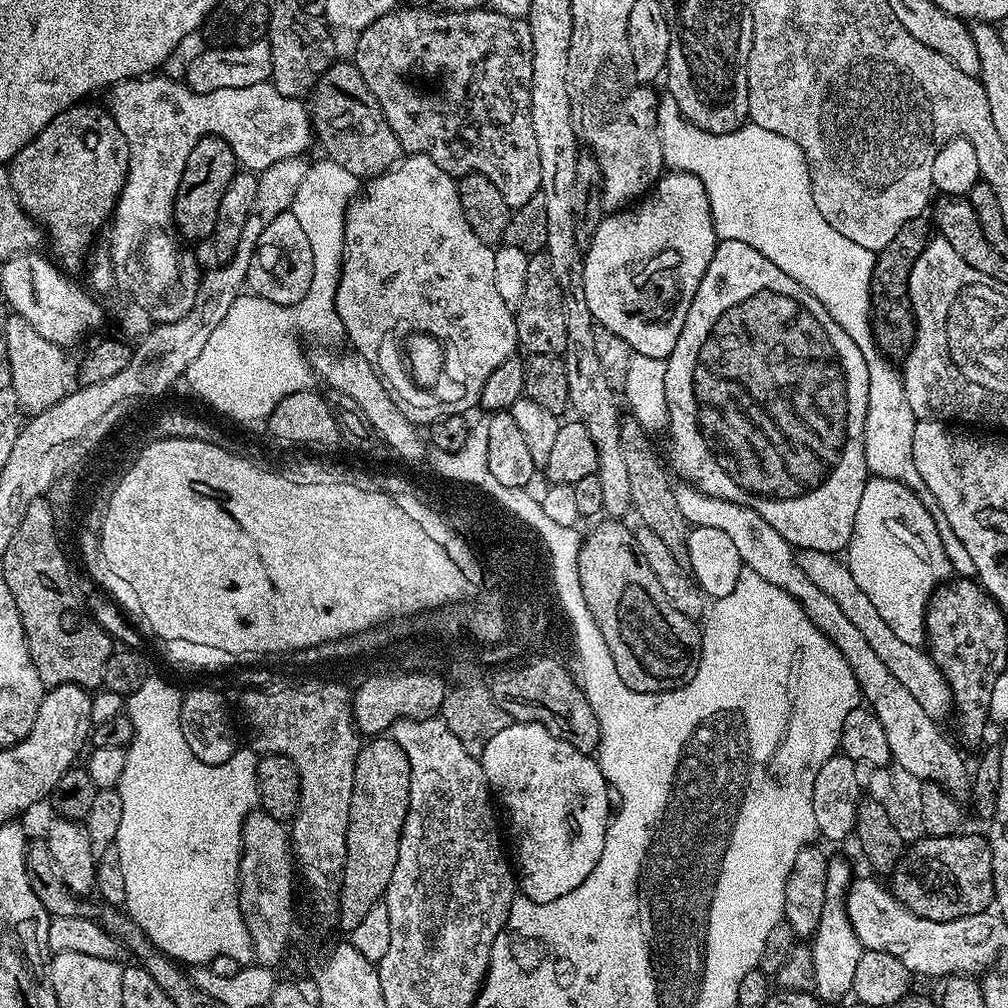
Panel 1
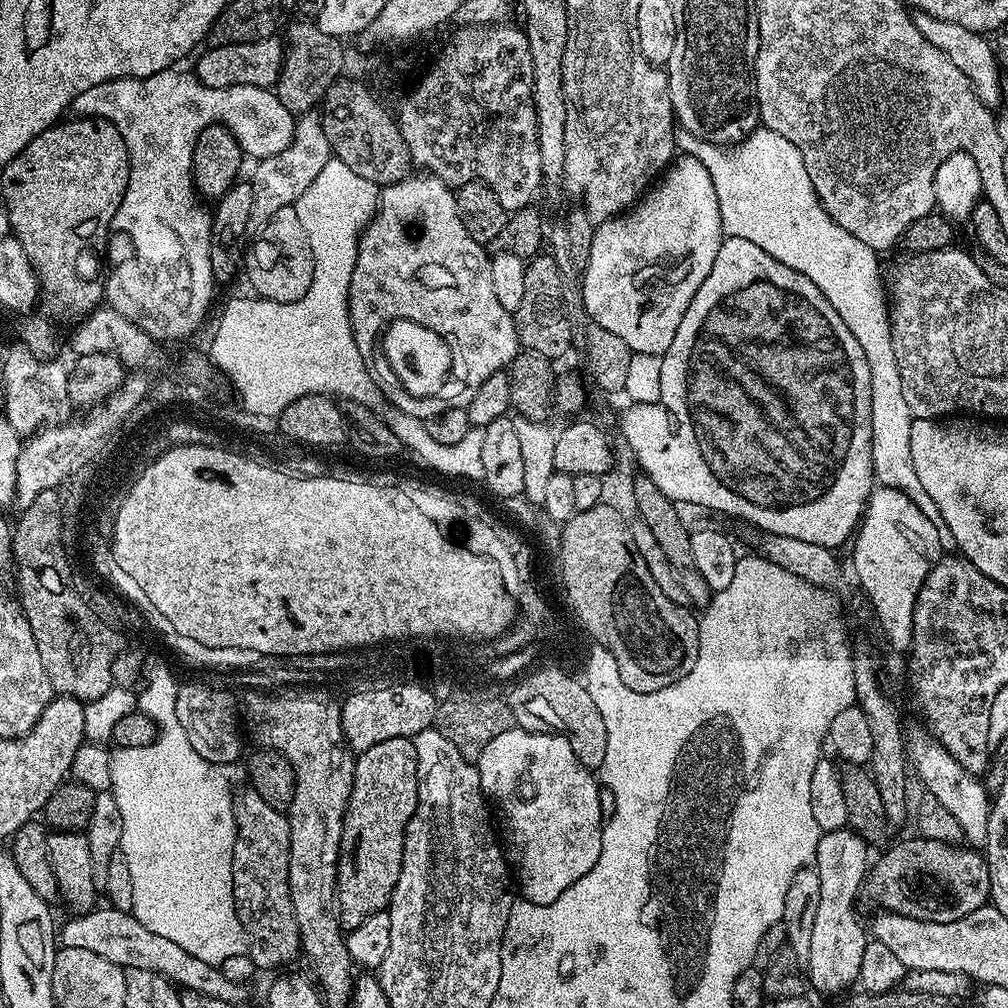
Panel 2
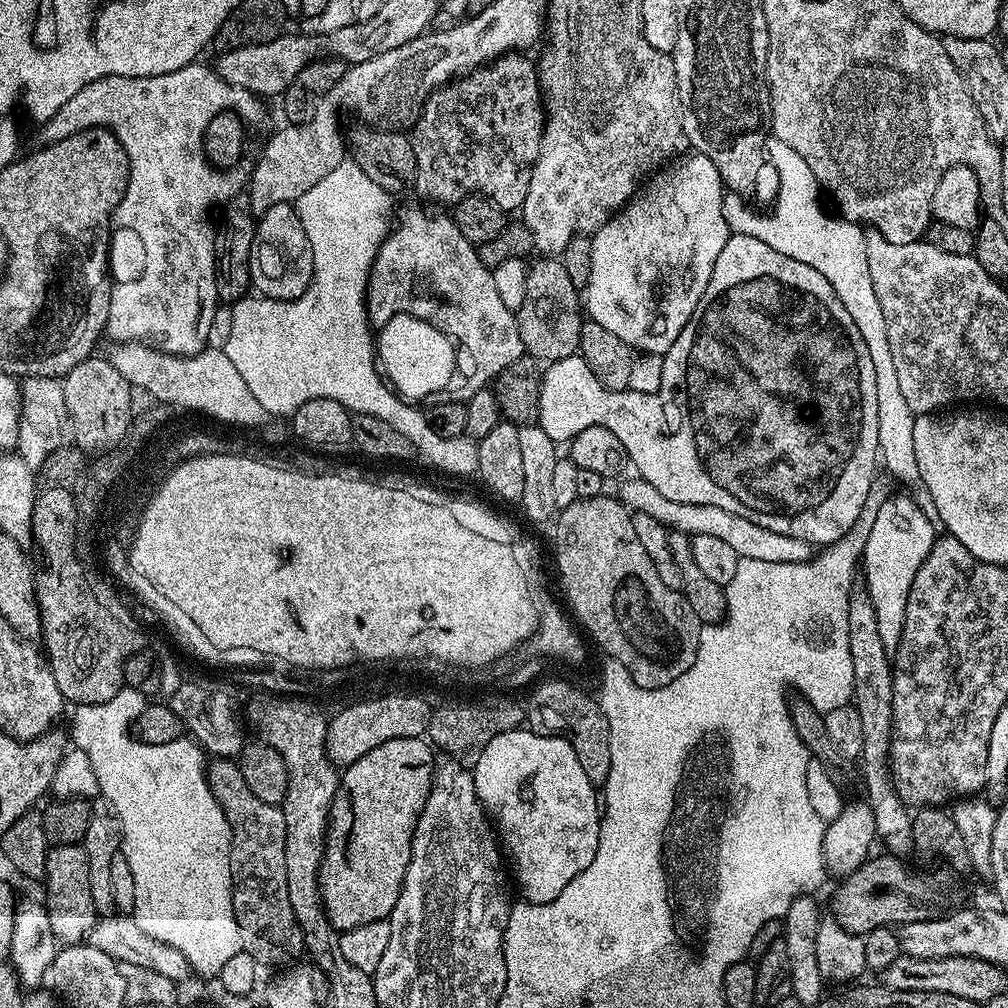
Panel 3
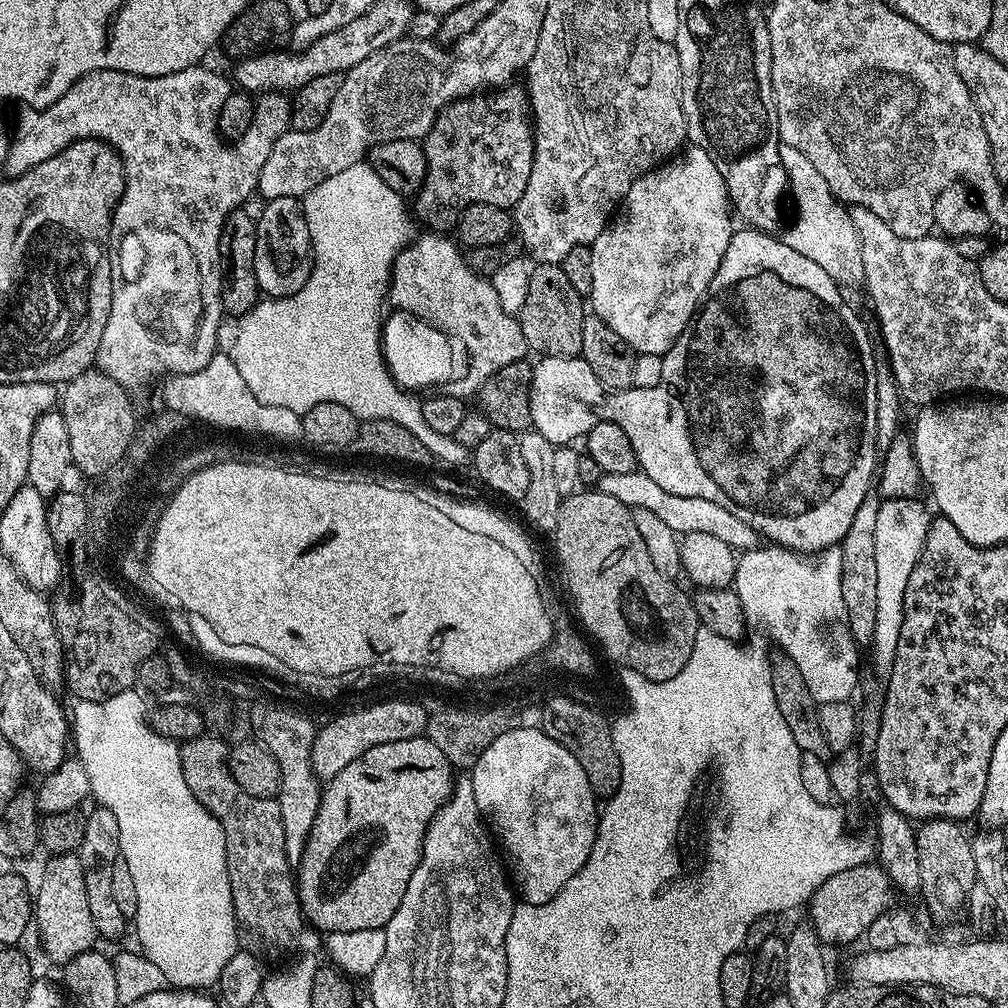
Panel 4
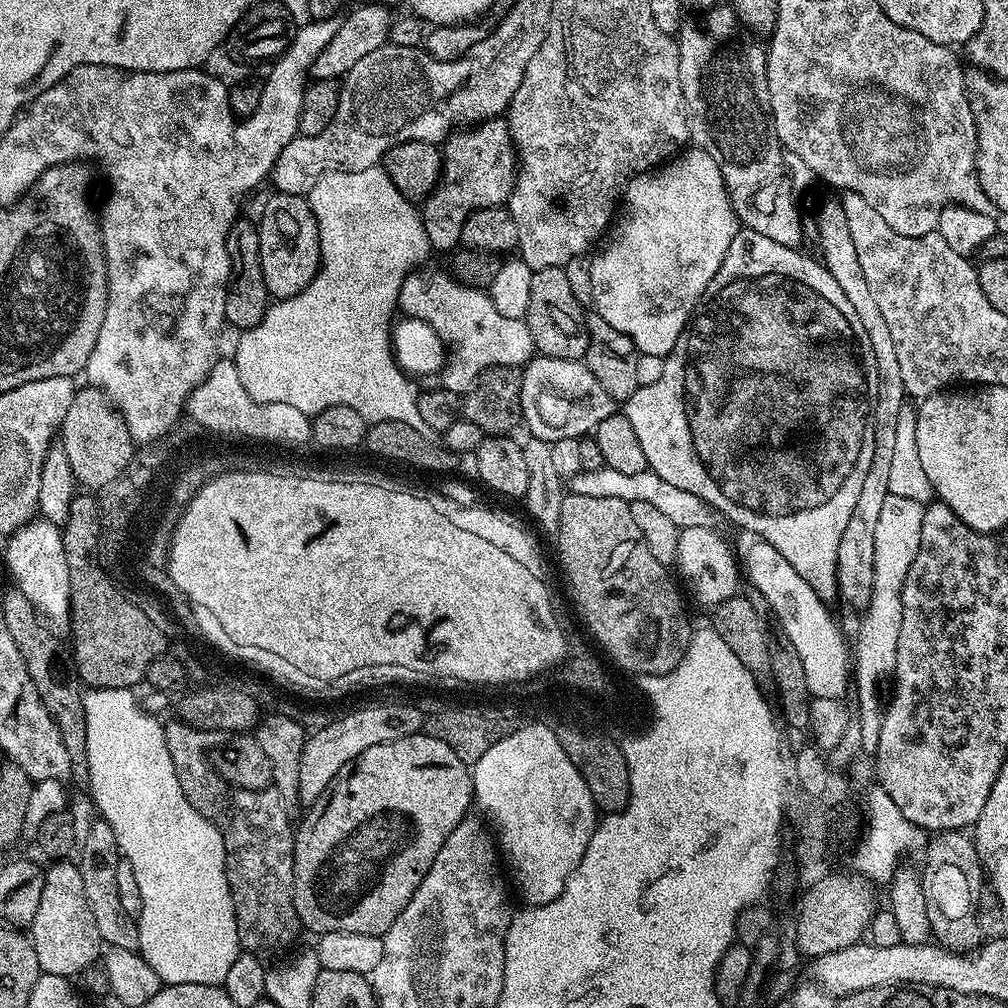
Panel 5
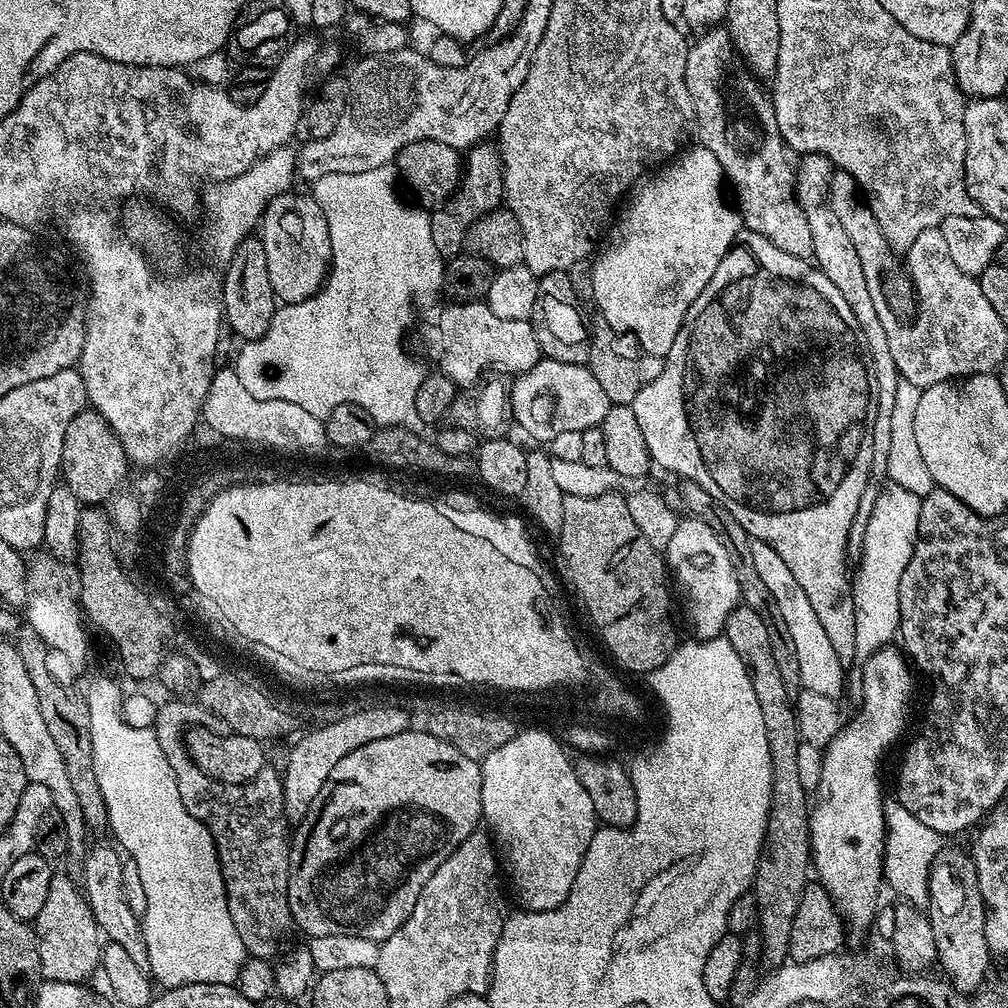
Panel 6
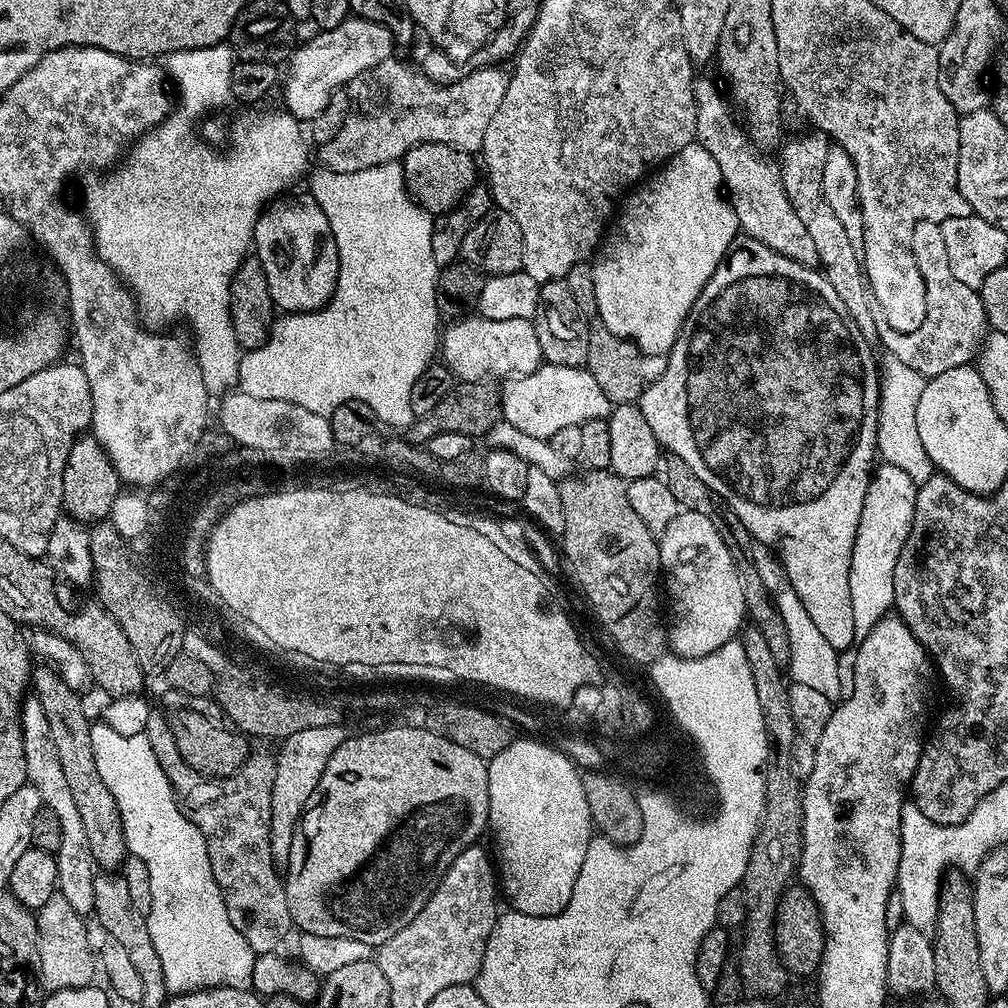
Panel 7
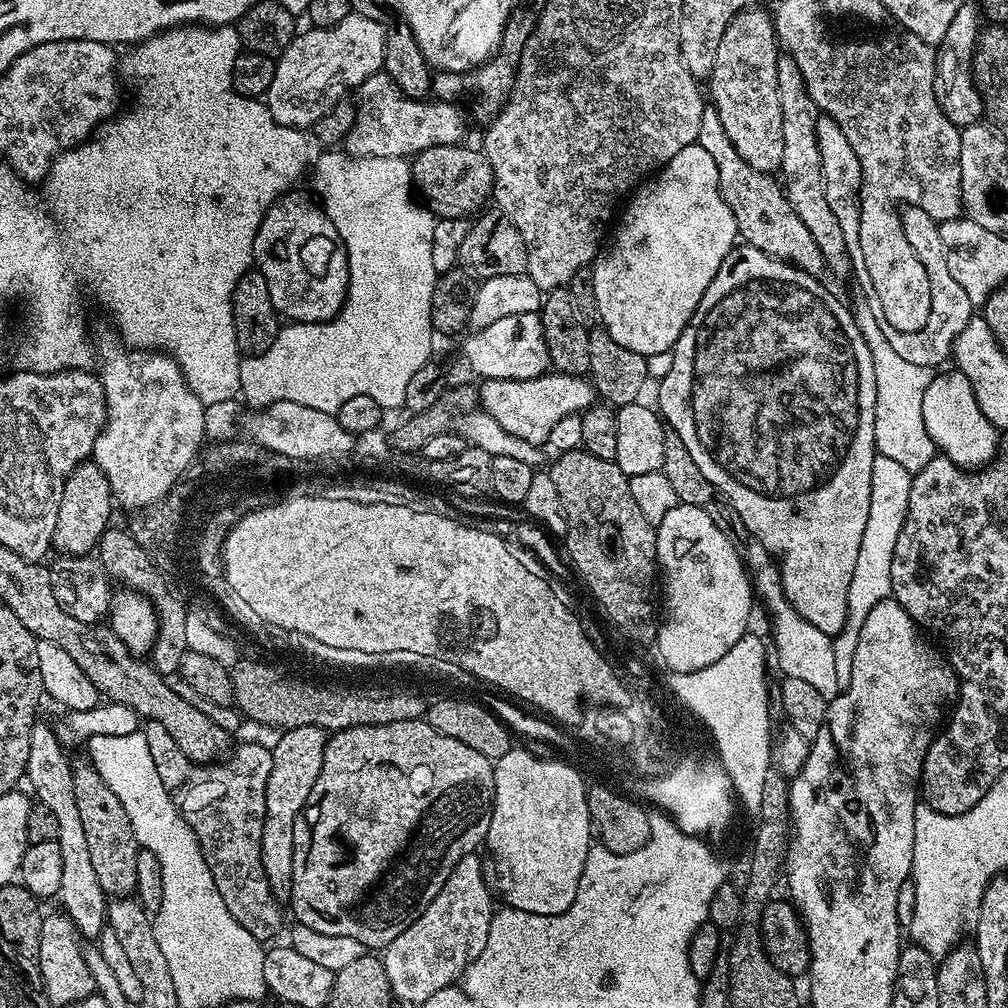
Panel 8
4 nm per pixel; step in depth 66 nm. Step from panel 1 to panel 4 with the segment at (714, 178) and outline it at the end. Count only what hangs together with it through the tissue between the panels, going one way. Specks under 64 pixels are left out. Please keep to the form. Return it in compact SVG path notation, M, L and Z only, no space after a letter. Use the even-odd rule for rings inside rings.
M781 144L780 161L788 172L790 196L796 199L796 221L785 227L782 239L790 250L798 250L798 254L806 254L813 258L825 258L824 256L852 256L860 251L858 246L858 234L854 230L849 209L836 199L836 195L826 186L826 178L814 170L810 158L806 154L794 150L790 146Z

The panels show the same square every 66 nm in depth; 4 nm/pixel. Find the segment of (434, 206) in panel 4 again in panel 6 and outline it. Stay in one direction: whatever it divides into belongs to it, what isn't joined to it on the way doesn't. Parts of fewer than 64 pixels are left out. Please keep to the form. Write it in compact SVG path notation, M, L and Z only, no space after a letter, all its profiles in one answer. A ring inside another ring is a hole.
M481 142L470 149L462 160L460 185L455 192L429 215L430 234L434 237L434 247L445 258L459 256L464 251L466 234L478 218L501 207L504 198L504 171L500 161L500 149L495 143Z

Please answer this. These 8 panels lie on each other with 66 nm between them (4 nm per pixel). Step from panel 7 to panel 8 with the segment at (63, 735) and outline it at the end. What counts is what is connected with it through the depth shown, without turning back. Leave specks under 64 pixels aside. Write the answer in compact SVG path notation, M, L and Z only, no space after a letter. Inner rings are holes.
M83 759L72 760L74 798L78 802L78 814L82 817L82 830L86 830L90 862L94 865L94 874L98 874L98 886L102 886L105 897L131 897L140 883L138 854L141 847L136 843L126 810L122 810L122 802L118 802L118 794L106 786L91 759Z

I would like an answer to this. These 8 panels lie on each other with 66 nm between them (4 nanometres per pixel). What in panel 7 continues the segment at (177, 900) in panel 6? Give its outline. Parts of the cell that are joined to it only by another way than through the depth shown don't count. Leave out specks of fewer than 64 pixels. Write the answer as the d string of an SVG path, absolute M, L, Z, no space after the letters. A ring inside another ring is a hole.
M96 722L92 724L92 745L98 774L102 774L102 782L106 782L110 794L114 794L114 802L118 802L128 851L146 862L150 874L150 914L146 919L169 993L196 992L199 988L245 987L252 978L254 953L246 938L230 922L218 882L214 882L214 870L210 870L206 838L202 838L202 830L182 814L166 774L162 766L158 766L154 750L150 750L150 742L145 736L118 734L118 730L109 724Z

